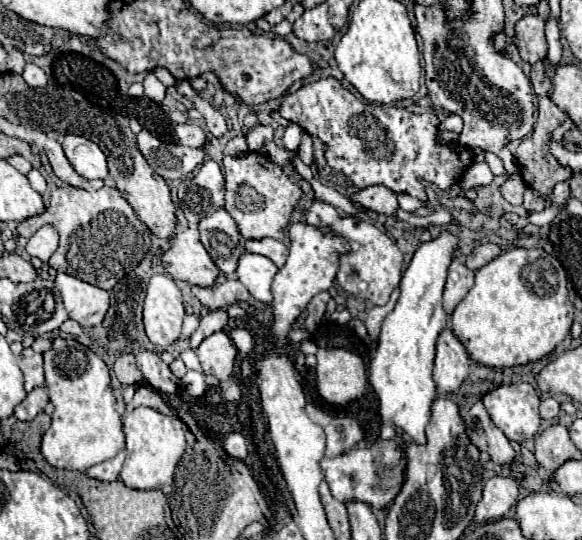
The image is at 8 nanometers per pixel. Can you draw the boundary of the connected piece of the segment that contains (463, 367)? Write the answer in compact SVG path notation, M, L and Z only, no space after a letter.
M446 328L440 332L436 342L436 360L434 360L434 382L440 394L458 392L460 384L468 376L470 356L466 346L458 336Z

